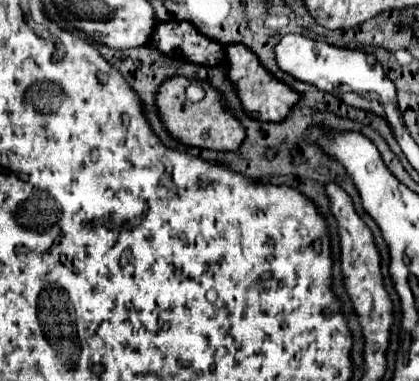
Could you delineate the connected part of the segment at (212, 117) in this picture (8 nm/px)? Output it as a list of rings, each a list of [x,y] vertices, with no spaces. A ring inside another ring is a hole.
[[[171,77],[171,79],[165,79],[155,93],[155,107],[167,131],[183,145],[213,149],[213,151],[235,151],[245,139],[245,131],[239,125],[239,121],[235,121],[235,117],[225,111],[223,103],[219,105],[219,93],[211,85],[205,85],[205,111],[203,111],[203,101],[197,101],[197,103],[187,101],[185,97],[187,85],[189,85],[187,77]],[[203,131],[207,133],[205,139],[203,139]]]

